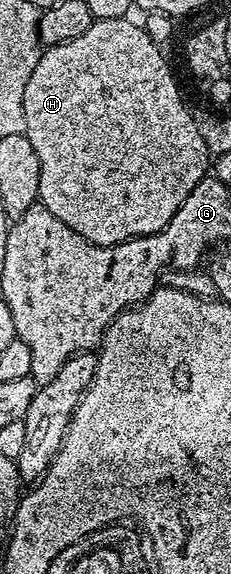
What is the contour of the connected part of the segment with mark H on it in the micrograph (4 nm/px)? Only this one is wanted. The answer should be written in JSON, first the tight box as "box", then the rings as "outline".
{"box":[24,17,212,247],"outline":[[[127,17],[116,21],[100,21],[94,23],[80,37],[72,41],[64,41],[55,47],[46,47],[36,61],[36,69],[32,69],[32,77],[28,77],[28,85],[24,85],[24,125],[28,141],[32,141],[32,149],[36,149],[36,157],[40,160],[40,189],[38,198],[41,206],[52,213],[52,217],[60,217],[68,229],[80,233],[90,243],[101,247],[111,247],[136,237],[155,235],[176,217],[176,209],[184,205],[184,197],[196,189],[196,185],[208,173],[206,162],[212,159],[210,150],[204,145],[204,137],[200,137],[200,129],[196,129],[194,111],[186,108],[187,100],[179,87],[179,78],[171,60],[164,54],[163,48],[148,37],[145,26],[133,23]]]}

